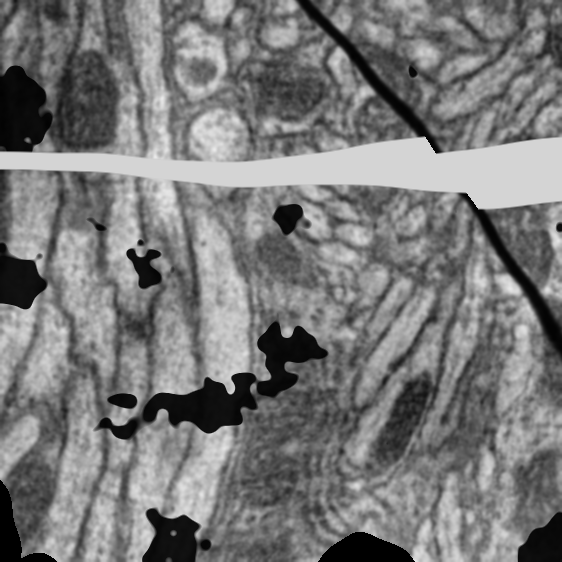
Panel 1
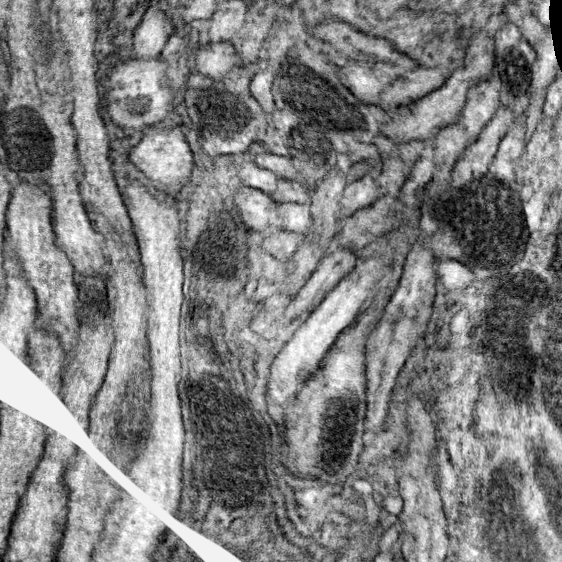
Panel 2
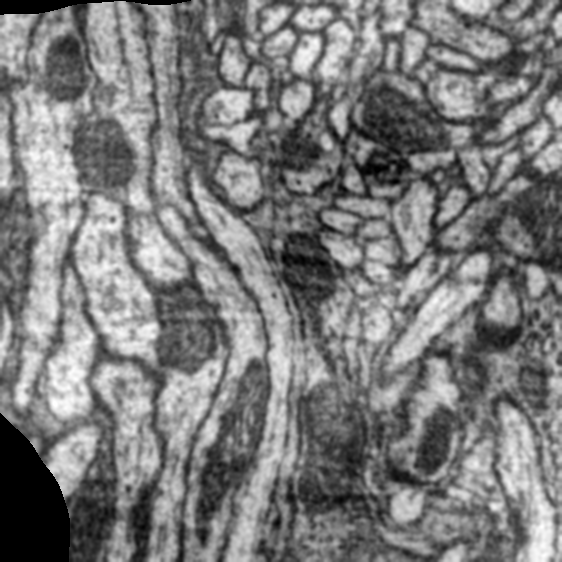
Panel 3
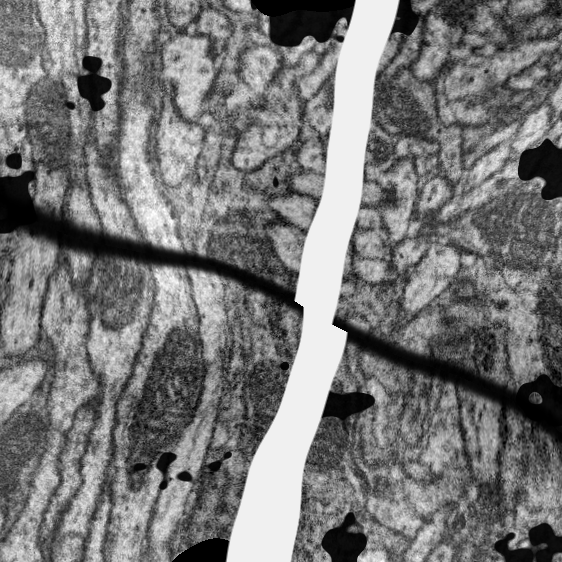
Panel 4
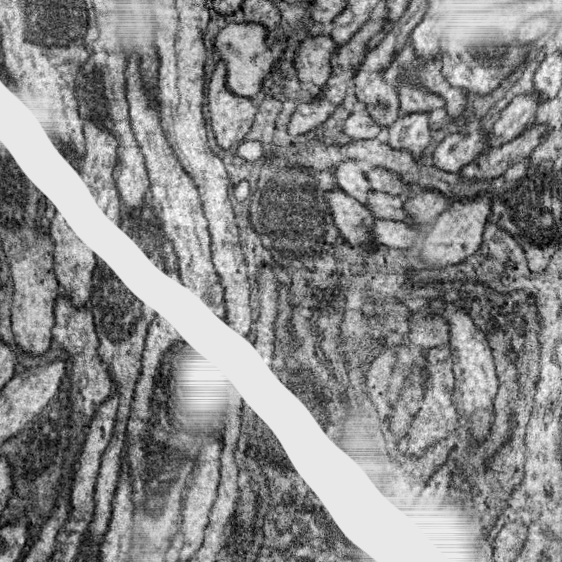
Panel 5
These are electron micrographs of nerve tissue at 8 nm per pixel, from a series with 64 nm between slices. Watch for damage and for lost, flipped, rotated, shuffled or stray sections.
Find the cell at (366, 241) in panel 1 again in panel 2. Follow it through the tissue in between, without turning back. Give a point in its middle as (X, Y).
(297, 218)

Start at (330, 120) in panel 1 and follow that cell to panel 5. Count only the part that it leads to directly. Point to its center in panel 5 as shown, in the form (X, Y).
(360, 125)

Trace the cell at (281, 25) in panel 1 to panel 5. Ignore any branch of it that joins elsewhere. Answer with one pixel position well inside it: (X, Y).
(312, 59)

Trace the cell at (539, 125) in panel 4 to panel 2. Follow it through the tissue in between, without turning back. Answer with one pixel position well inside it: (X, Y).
(451, 142)

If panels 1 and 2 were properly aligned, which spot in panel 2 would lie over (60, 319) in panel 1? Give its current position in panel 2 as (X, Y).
(24, 293)

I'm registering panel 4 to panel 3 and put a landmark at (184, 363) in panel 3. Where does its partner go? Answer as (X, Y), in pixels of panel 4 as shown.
(108, 317)

